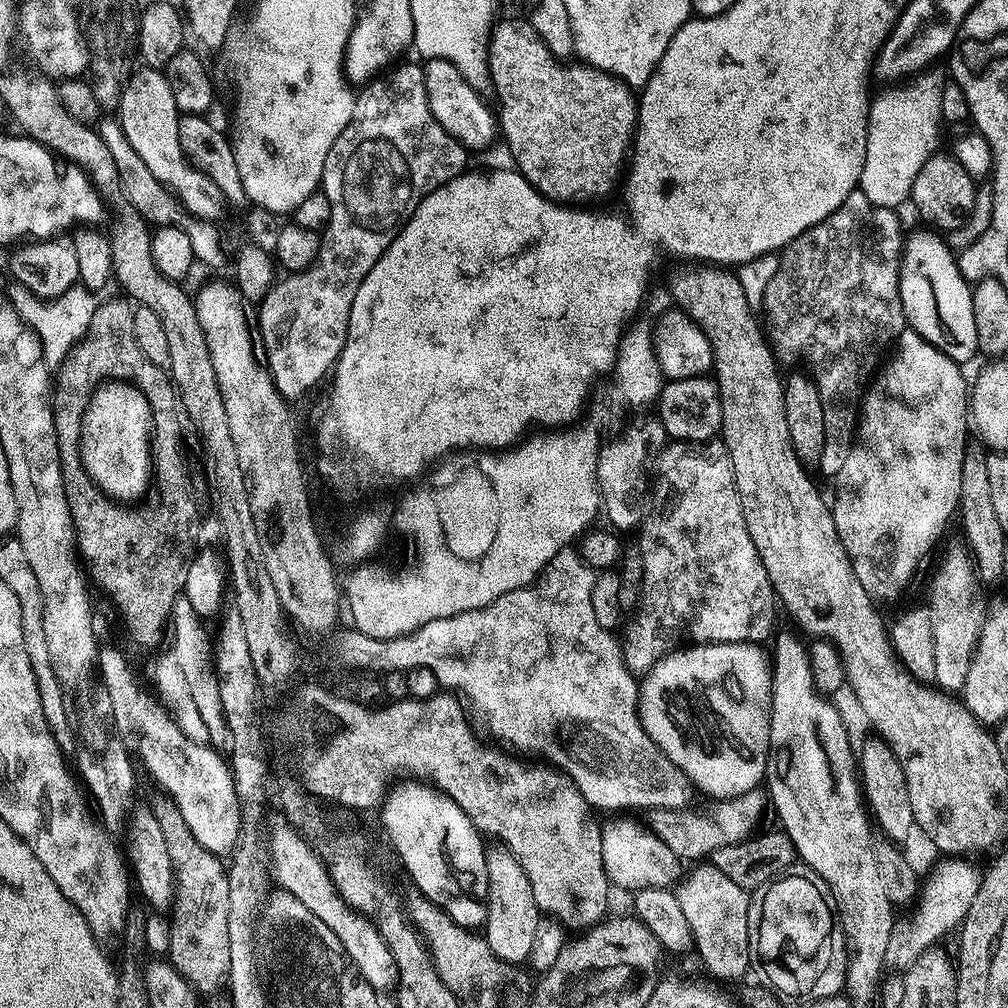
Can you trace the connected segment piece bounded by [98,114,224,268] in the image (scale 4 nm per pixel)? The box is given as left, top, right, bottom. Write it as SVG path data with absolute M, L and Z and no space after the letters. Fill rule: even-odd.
M110 114L101 124L98 124L98 131L102 142L106 144L106 150L110 150L110 158L114 158L114 166L118 170L118 178L120 179L118 191L128 199L127 207L156 228L181 228L190 238L190 247L195 259L200 264L209 264L212 268L222 267L224 264L224 244L220 241L220 232L215 228L216 224L211 220L191 216L172 191L162 182L156 180L153 174L150 174L149 167L142 162L137 151L127 142L122 126L115 115Z

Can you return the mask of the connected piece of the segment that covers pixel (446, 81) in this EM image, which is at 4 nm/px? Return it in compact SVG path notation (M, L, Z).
M429 60L423 65L424 81L426 82L426 98L430 102L430 110L434 118L456 139L463 148L475 150L475 148L488 148L492 139L498 136L498 120L490 109L484 105L481 93L466 78L458 72L458 66L454 66L445 60Z

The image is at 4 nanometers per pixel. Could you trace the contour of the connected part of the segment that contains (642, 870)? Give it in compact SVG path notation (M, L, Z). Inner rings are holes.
M618 820L614 824L605 823L602 828L602 862L609 881L620 888L670 888L675 889L685 875L681 857L676 856L660 840L650 838L648 830L643 825L636 825L630 820Z

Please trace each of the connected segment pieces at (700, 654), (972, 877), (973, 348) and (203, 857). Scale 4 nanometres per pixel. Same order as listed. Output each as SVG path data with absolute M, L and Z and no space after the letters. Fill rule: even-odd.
M698 644L677 647L676 651L663 656L649 672L639 681L640 685L640 721L650 734L650 738L662 749L662 751L675 760L676 765L688 776L693 785L698 786L704 792L728 792L732 784L744 784L748 776L757 775L758 770L763 769L766 763L768 751L768 724L752 724L752 651L755 644Z
M944 858L935 865L930 878L925 879L922 891L915 905L916 913L909 920L897 919L890 930L890 942L886 946L884 968L888 972L908 971L922 953L933 947L948 931L959 929L966 918L966 910L970 910L970 902L974 902L974 894L978 894L978 886L982 875L967 859ZM932 879L932 880L930 880ZM920 904L920 905L919 905Z
M939 235L905 239L900 261L900 297L907 327L930 342L942 354L964 366L978 352L974 326L974 302L969 281L960 273L954 252Z
M159 794L150 801L154 818L158 818L158 826L162 826L162 834L166 837L166 850L170 850L170 862L174 862L176 871L176 902L171 913L170 946L167 959L176 968L178 974L187 979L199 993L212 994L227 985L230 970L230 882L225 861L216 856L194 834L190 834L190 826L186 826L186 818L182 818L182 810L166 794Z

